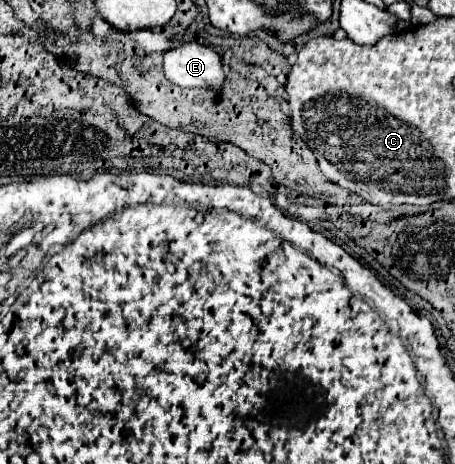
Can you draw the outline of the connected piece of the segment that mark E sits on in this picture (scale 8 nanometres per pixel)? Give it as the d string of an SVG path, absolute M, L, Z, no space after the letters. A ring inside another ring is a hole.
M182 42L162 54L166 78L182 88L214 88L220 90L224 70L220 56L212 46Z

